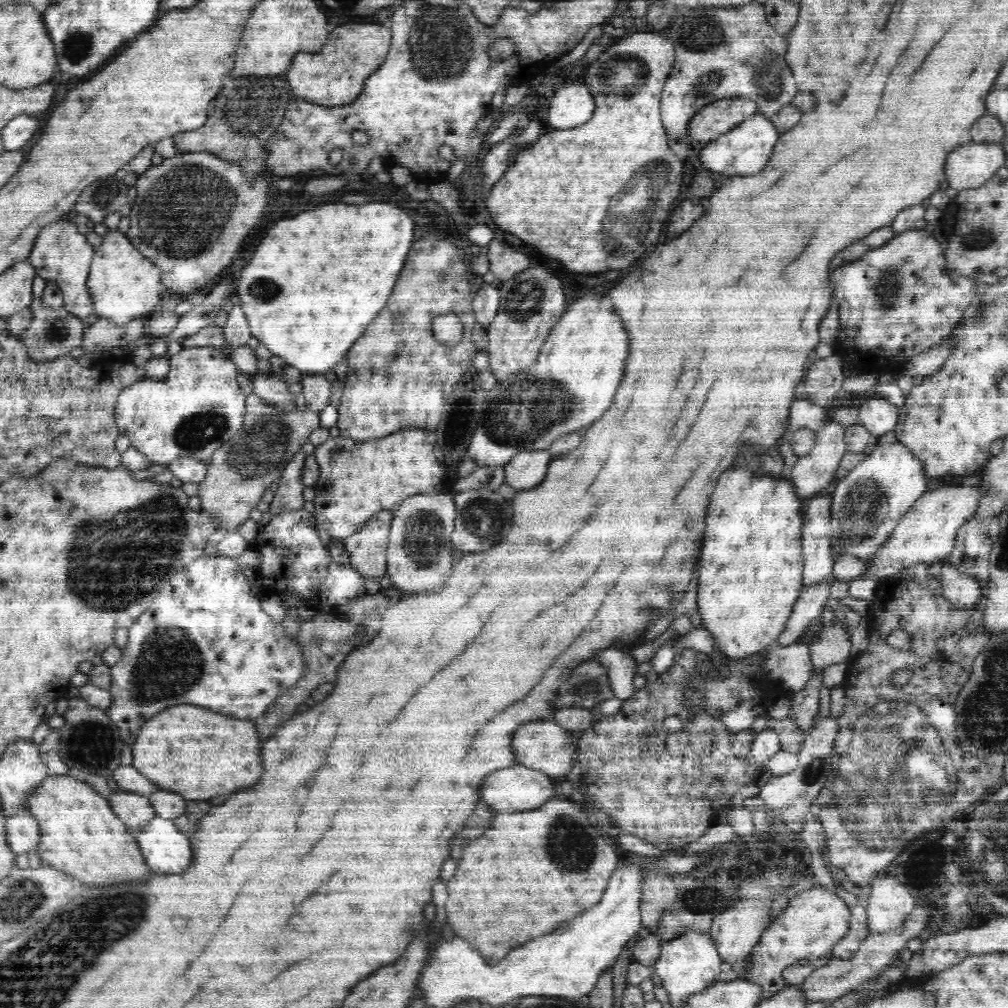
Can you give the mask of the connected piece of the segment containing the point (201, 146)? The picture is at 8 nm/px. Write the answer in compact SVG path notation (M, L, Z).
M224 76L218 96L211 100L207 120L200 128L175 133L174 146L178 154L209 152L226 162L242 167L248 178L256 178L266 164L264 144L276 132L290 104L290 86L278 76Z

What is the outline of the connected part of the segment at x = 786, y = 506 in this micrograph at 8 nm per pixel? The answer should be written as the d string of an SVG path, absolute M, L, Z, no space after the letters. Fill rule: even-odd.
M744 467L724 472L716 484L700 552L696 623L710 631L716 648L731 659L745 659L764 651L780 636L792 614L803 587L803 506L805 502L798 499L790 478L752 475Z

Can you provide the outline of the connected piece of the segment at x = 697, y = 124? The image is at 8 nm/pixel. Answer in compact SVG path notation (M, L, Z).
M744 97L720 98L697 112L698 116L690 120L688 132L691 138L707 144L757 112L757 104L752 100Z

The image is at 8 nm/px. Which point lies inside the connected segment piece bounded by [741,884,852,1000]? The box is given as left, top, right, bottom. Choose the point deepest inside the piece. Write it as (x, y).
(815, 920)

